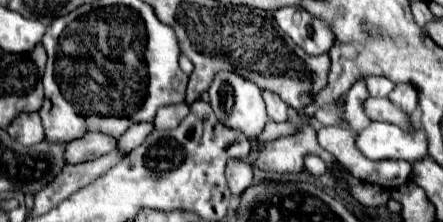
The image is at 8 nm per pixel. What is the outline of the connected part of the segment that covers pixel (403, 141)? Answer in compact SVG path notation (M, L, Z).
M372 122L356 136L356 148L370 160L420 160L426 156L426 136L422 130L404 132L390 122Z

